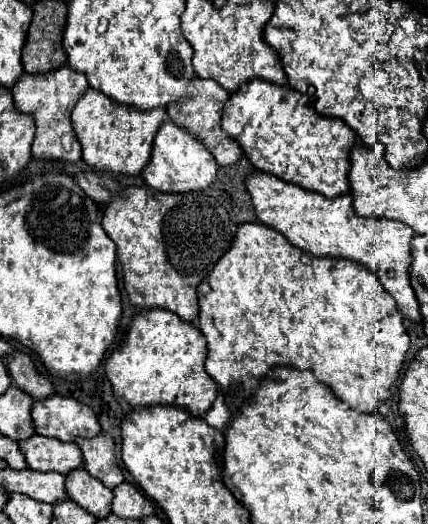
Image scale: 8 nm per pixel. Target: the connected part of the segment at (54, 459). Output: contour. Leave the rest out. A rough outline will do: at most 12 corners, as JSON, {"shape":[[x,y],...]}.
{"shape":[[34,435],[18,445],[34,471],[82,469],[76,443]]}

